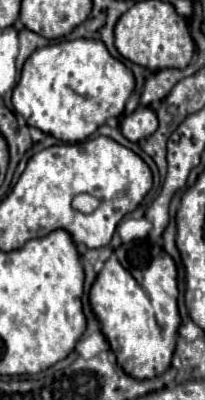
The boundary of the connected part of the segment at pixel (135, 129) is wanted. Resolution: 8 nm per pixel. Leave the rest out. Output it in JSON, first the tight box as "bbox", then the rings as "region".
{"bbox":[120,107,158,141],"region":[[[138,107],[132,115],[126,115],[120,121],[120,129],[126,139],[142,141],[150,137],[158,127],[158,117],[150,107]]]}

